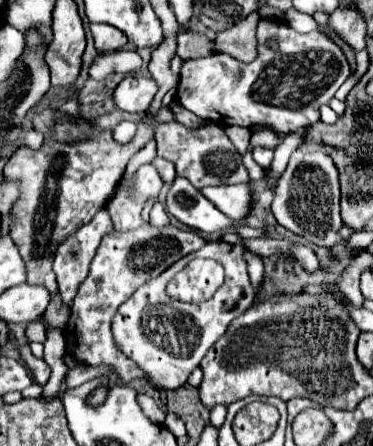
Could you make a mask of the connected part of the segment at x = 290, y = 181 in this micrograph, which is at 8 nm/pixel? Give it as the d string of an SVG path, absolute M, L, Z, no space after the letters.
M295 150L275 190L273 214L277 222L287 230L291 230L293 234L303 236L317 246L329 248L339 244L339 238L335 238L335 230L339 230L341 226L339 198L341 198L339 172L327 150L315 150L315 152Z

